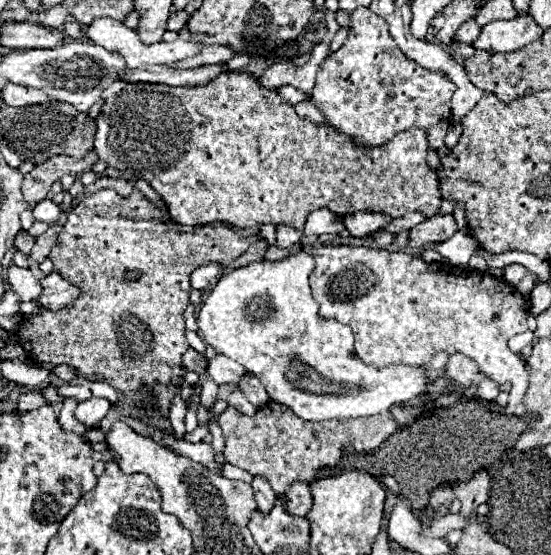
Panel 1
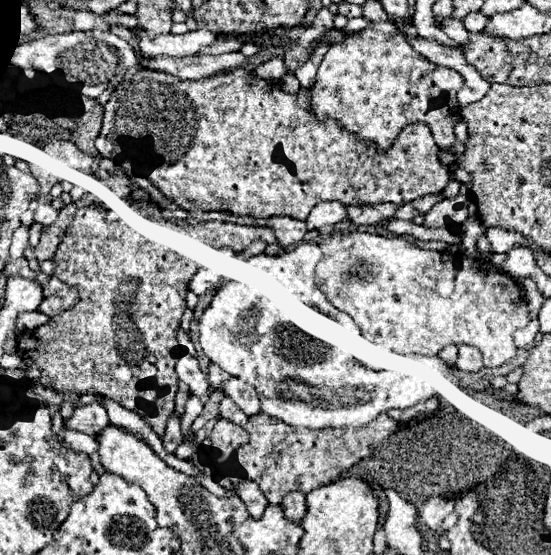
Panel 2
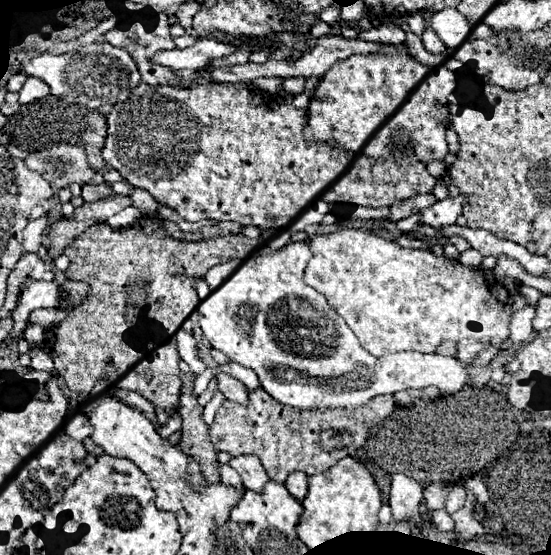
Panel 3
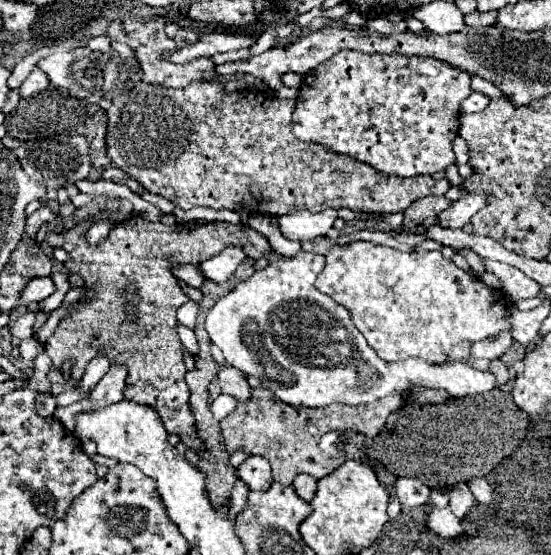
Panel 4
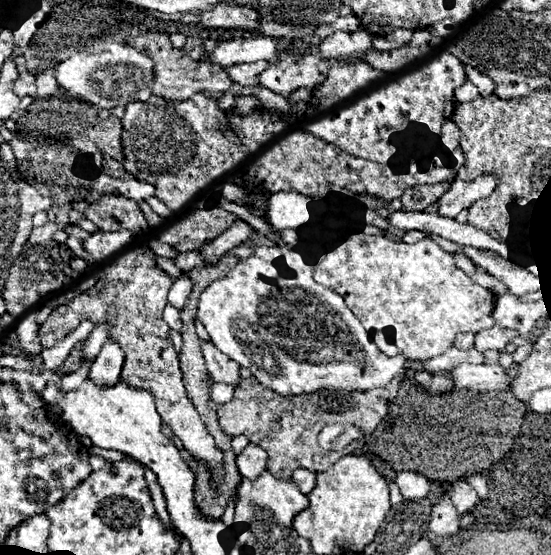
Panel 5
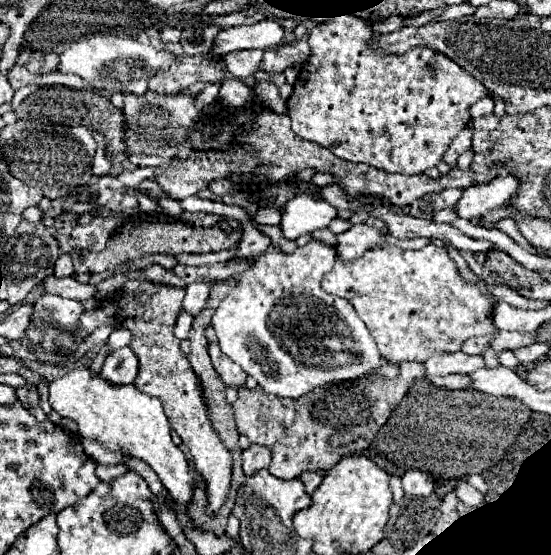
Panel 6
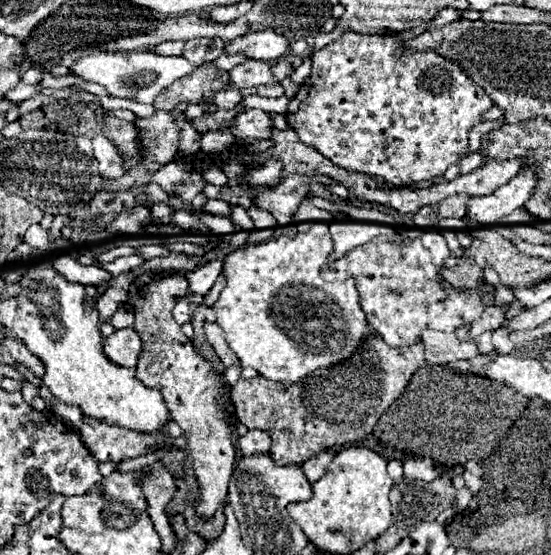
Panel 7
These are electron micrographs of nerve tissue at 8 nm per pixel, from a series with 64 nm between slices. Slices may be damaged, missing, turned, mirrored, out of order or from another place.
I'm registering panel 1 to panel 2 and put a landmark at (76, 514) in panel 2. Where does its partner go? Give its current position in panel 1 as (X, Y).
(80, 506)

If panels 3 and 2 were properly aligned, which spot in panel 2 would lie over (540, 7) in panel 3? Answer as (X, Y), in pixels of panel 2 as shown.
(550, 8)

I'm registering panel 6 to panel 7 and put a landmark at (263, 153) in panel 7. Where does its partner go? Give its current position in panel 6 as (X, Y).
(262, 144)

